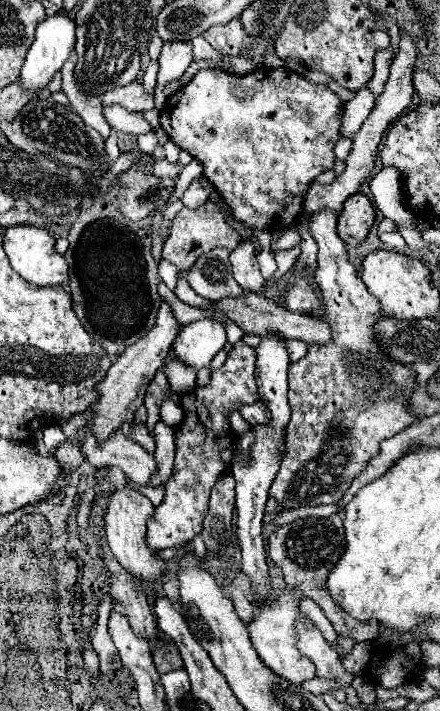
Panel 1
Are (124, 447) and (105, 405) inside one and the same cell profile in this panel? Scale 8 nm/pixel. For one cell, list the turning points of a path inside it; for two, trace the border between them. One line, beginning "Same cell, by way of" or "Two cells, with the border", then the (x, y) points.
Two cells, with the border (92, 439), (97, 445), (103, 445), (103, 443), (105, 441), (108, 441), (113, 436), (113, 433), (117, 431)

